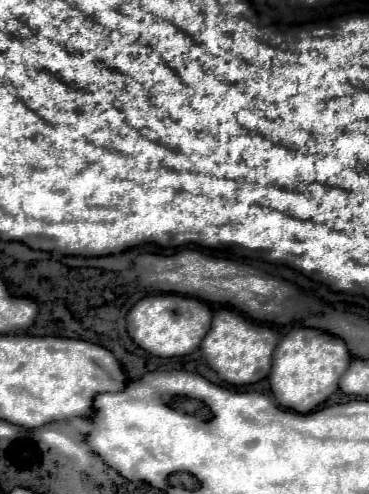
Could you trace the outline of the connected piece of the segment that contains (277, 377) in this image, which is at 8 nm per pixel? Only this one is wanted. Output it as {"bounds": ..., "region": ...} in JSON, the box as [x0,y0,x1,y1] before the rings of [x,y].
{"bounds":[270,328,352,413],"region":[[[292,328],[288,334],[284,334],[274,352],[270,372],[272,394],[282,408],[298,413],[315,411],[338,390],[338,380],[346,372],[350,360],[352,356],[348,352],[348,346],[338,336],[316,328]]]}

